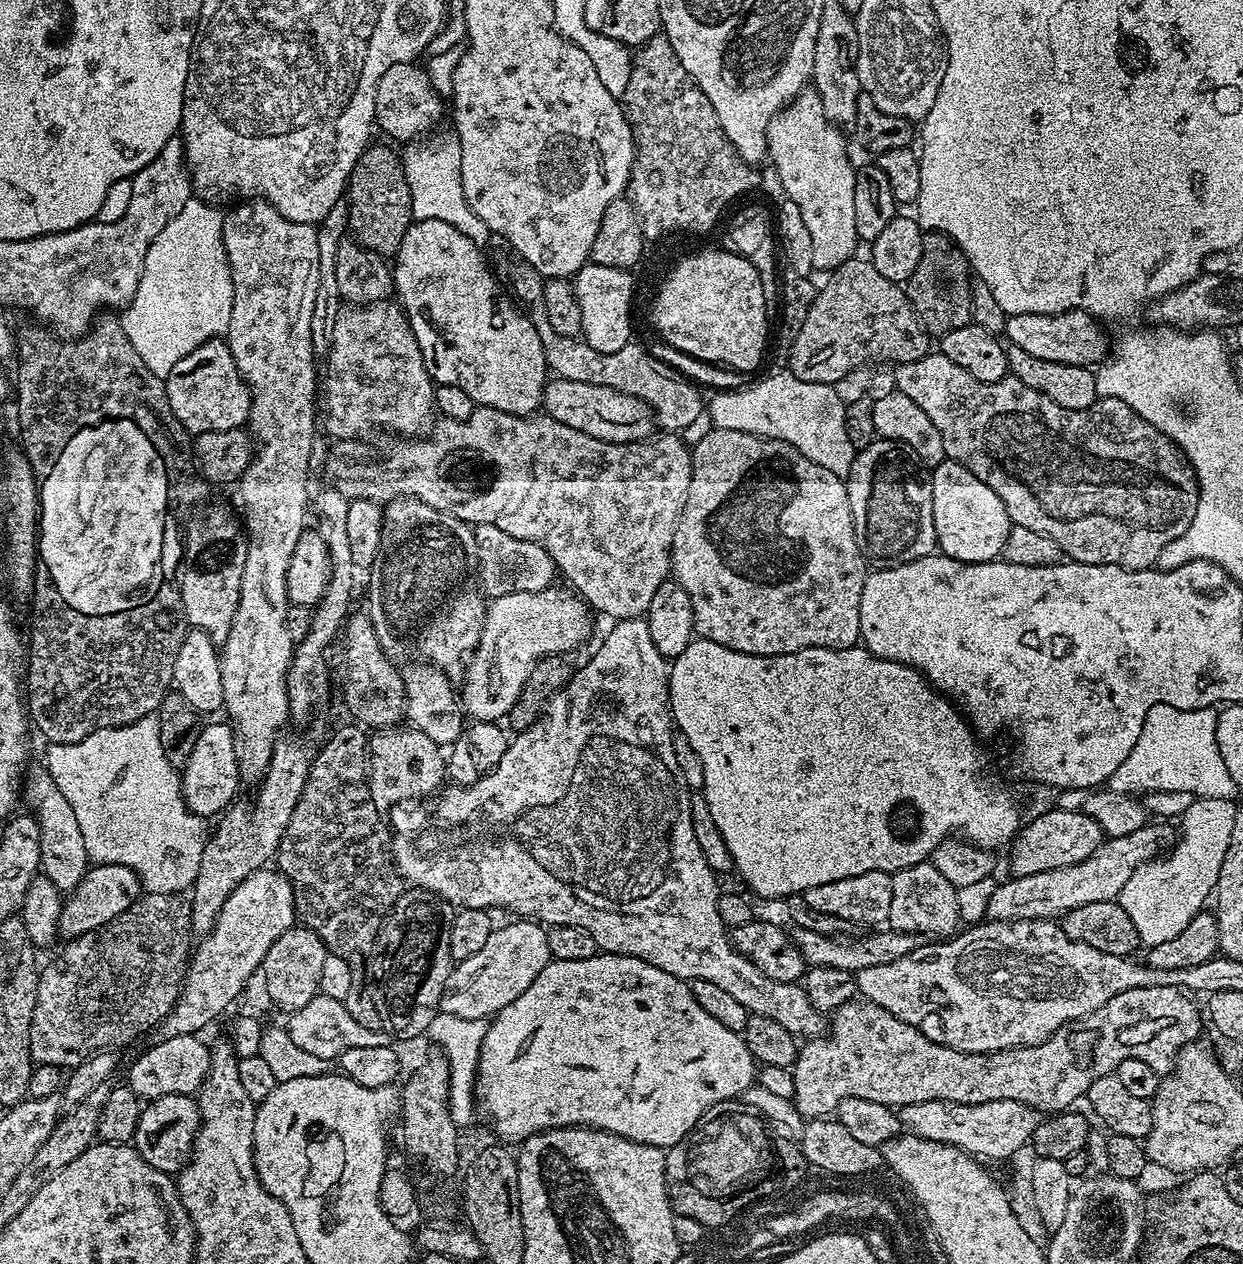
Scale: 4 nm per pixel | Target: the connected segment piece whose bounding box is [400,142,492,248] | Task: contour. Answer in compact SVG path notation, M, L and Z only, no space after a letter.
M416 142L409 145L405 154L401 155L401 164L404 170L409 194L411 198L411 212L413 219L432 220L448 222L456 230L460 230L475 245L485 247L486 242L491 241L492 235L486 222L478 218L470 210L469 204L465 200L462 192L461 180L461 158L455 147L448 147L444 144L433 148Z

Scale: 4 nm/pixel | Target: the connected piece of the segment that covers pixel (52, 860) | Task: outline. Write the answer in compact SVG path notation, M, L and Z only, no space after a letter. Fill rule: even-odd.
M47 767L27 773L22 784L22 800L29 804L40 831L40 872L58 886L62 894L73 892L84 873L90 867L86 842L82 842L82 830L78 830L78 818L74 818L74 806L66 802L66 794L58 790L51 771Z

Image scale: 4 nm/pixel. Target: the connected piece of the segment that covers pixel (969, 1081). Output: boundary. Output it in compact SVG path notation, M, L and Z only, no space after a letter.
M1146 986L1145 988L1126 990L1122 994L1114 994L1114 998L1110 998L1110 1002L1106 1002L1106 1006L1098 1006L1098 1010L1094 1010L1089 1016L1084 1016L1081 1020L1075 1020L1066 1026L1062 1026L1050 1039L1044 1040L1041 1044L1026 1046L1025 1048L1011 1048L1010 1050L1002 1050L1001 1052L959 1052L950 1046L939 1044L930 1038L926 1038L926 1034L920 1031L919 1028L915 1028L898 1018L894 1018L894 1014L890 1014L890 1010L884 1010L882 1006L867 1002L844 1004L837 1012L831 1013L830 1031L827 1035L823 1038L809 1039L805 1043L808 1045L805 1048L803 1045L797 1051L796 1062L790 1069L794 1078L794 1094L792 1095L791 1101L795 1104L797 1110L800 1111L800 1115L805 1118L831 1117L835 1113L838 1102L842 1102L842 1098L870 1098L870 1102L878 1102L879 1104L887 1104L889 1106L913 1104L914 1102L934 1102L935 1100L962 1102L963 1104L981 1104L982 1102L1009 1100L1010 1102L1022 1102L1027 1108L1035 1108L1037 1113L1040 1114L1055 1114L1071 1109L1075 1105L1072 1103L1079 1096L1080 1099L1087 1097L1090 1086L1094 1082L1098 1082L1098 1078L1113 1075L1118 1065L1126 1058L1138 1058L1142 1062L1146 1062L1146 1066L1151 1066L1154 1071L1161 1074L1171 1072L1180 1048L1186 1046L1192 1040L1201 1039L1202 1036L1202 1032L1200 1032L1200 1016L1202 1020L1201 1009L1199 1012L1186 997L1188 996L1181 989L1171 988L1170 986Z

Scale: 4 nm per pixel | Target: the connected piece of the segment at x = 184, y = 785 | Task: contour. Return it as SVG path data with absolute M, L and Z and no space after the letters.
M223 723L224 724L208 724L205 728L203 725L203 727L197 731L194 750L190 750L190 754L185 757L180 772L181 788L187 808L194 814L205 818L211 818L211 816L213 816L213 818L219 817L221 813L237 799L236 791L242 787L240 767L238 766L238 758L236 757L236 737L233 733L231 723Z

